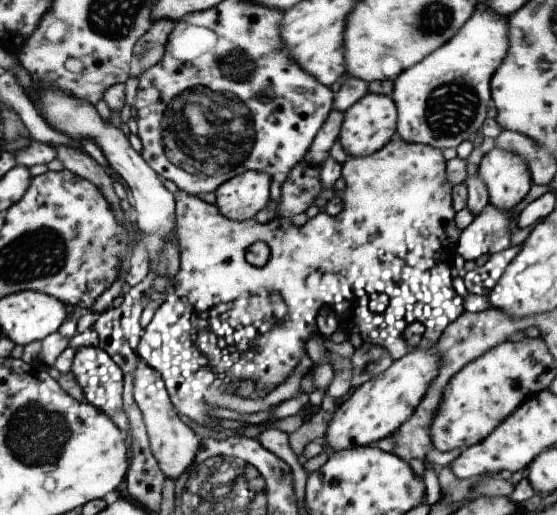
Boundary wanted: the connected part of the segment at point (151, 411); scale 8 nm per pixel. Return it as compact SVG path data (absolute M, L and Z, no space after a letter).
M141 358L137 363L137 371L133 375L133 395L143 413L151 451L157 459L161 471L167 478L177 481L181 475L185 475L191 469L202 438L179 418L176 407L167 395L161 376Z

